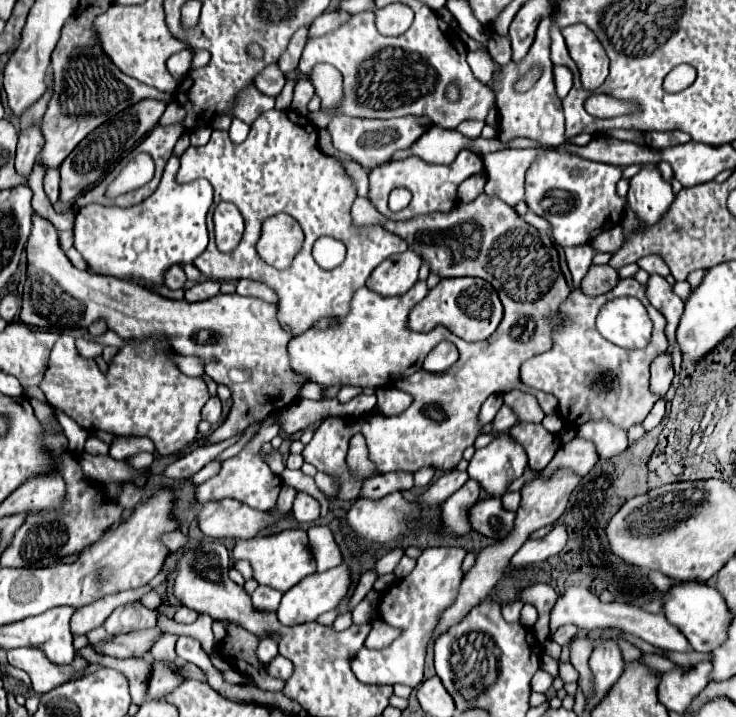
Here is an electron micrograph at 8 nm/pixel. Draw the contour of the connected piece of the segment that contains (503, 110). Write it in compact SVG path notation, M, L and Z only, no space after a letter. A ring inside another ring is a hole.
M545 18L539 28L537 28L537 36L533 46L529 48L527 56L521 62L509 62L507 66L503 66L497 74L497 78L493 80L495 92L497 92L497 114L499 114L499 140L507 142L513 138L533 138L541 144L547 146L559 146L565 142L565 120L563 120L563 108L561 108L561 100L555 92L555 82L553 82L553 62L549 58L549 26L551 26L551 18ZM533 64L543 64L543 76L539 78L537 86L531 88L529 92L515 92L515 80L521 78Z

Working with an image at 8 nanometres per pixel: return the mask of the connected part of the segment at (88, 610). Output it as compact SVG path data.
M141 586L137 590L125 590L125 592L117 592L117 594L111 594L111 596L105 596L89 606L83 606L81 610L77 610L70 620L70 630L73 636L79 636L79 634L87 634L89 630L101 626L109 614L121 606L121 604L127 604L127 602L135 602L139 600L143 594L147 594L151 590L151 586Z

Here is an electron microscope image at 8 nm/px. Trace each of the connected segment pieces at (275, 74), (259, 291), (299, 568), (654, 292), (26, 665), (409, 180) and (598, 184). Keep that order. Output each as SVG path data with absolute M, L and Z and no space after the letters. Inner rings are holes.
M277 64L265 66L265 70L255 80L255 86L267 96L277 96L277 92L281 92L281 88L285 86L285 76Z
M239 280L237 282L237 294L241 296L257 296L265 302L277 302L277 292L273 292L269 286L253 280Z
M301 528L283 530L281 534L275 534L275 536L257 536L251 540L237 540L233 548L233 560L249 560L253 568L253 578L259 584L271 586L279 592L287 592L305 576L315 572L315 562L309 550L307 532Z
M653 274L649 278L645 294L647 294L647 300L651 302L651 306L655 306L667 318L667 336L669 336L667 350L670 356L672 356L672 348L675 343L675 330L677 330L677 322L679 322L679 318L683 314L683 306L685 304L683 304L683 300L679 296L673 294L671 284L665 278L657 276L657 274Z
M13 648L11 650L11 666L21 668L29 674L31 686L35 694L45 694L53 688L57 688L63 682L69 682L75 672L83 672L89 662L77 652L71 664L57 666L45 658L45 654L33 650L33 648Z
M461 150L455 158L453 164L449 166L439 166L439 164L427 164L419 156L409 156L399 162L387 162L371 170L369 174L369 184L371 184L371 202L373 206L387 216L389 220L409 220L419 214L429 214L429 212L449 212L457 204L457 188L463 180L467 180L473 174L479 174L483 170L483 160L479 154L471 150ZM393 188L407 188L413 194L411 204L401 210L401 212L391 212L387 208L387 196Z
M559 152L541 154L541 158L529 166L529 174L525 174L525 202L537 216L547 218L555 244L561 248L581 246L591 242L599 232L619 224L625 200L617 196L615 186L621 176L623 170L619 166L591 162Z

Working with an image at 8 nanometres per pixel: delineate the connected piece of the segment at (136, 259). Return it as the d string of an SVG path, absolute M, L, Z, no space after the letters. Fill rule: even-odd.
M171 156L157 190L141 204L135 204L131 208L87 204L79 210L73 227L73 246L81 252L81 256L93 270L117 278L133 278L141 282L163 284L163 274L167 268L171 268L173 264L193 262L199 254L205 252L207 248L205 216L209 206L213 204L213 188L209 182L177 184L175 182L177 170L179 170L179 156Z

